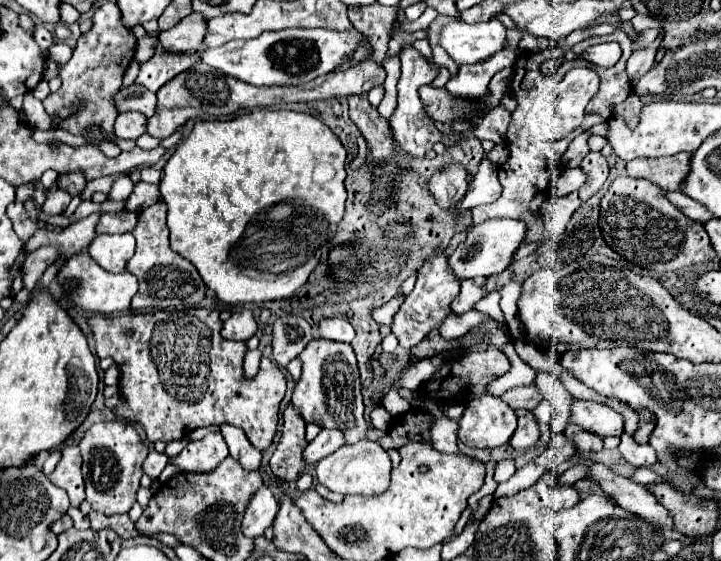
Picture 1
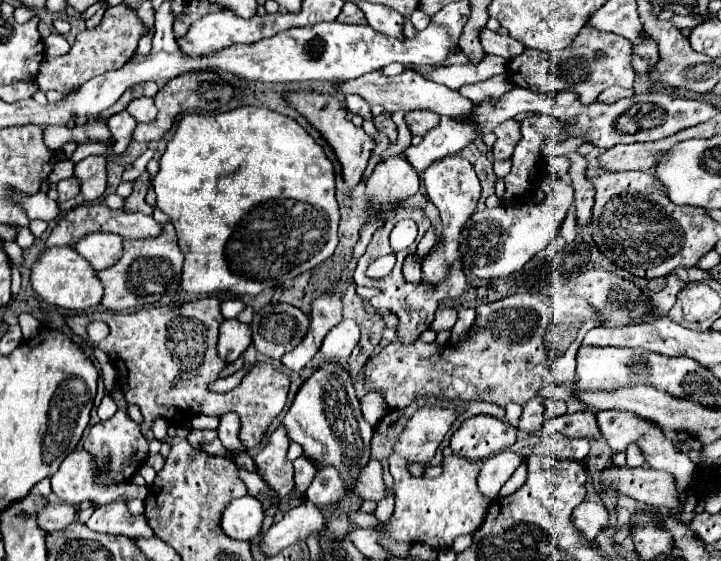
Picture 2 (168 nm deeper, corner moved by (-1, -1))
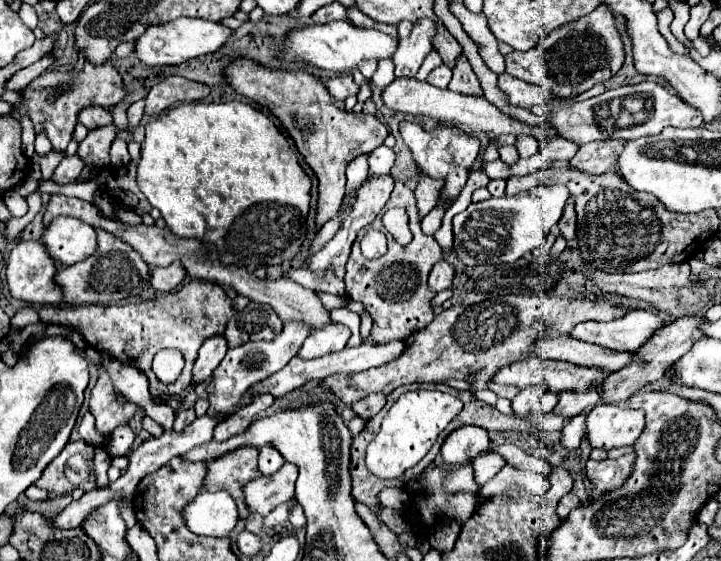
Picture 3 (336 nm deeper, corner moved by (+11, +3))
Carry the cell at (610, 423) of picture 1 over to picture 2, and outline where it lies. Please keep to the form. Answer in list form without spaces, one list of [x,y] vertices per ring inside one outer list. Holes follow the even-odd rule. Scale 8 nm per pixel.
[[[606,410],[606,412],[598,412],[598,424],[600,424],[600,432],[604,434],[608,446],[612,448],[612,452],[626,452],[626,448],[630,444],[636,444],[640,448],[640,452],[644,454],[646,462],[656,468],[656,470],[666,470],[674,476],[676,486],[680,490],[688,490],[692,486],[694,480],[694,470],[696,466],[692,464],[692,460],[688,456],[684,456],[684,452],[676,452],[676,446],[672,442],[672,438],[666,438],[666,434],[662,432],[662,428],[650,420],[644,420],[632,412],[624,412],[624,410]]]

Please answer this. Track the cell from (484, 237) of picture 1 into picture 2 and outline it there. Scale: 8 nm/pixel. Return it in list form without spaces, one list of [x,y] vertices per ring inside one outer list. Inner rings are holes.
[[[544,178],[542,190],[546,198],[534,208],[534,202],[516,200],[512,204],[500,204],[498,208],[486,208],[474,212],[462,232],[460,256],[464,268],[468,268],[478,278],[498,278],[510,276],[520,270],[534,254],[550,244],[550,240],[560,232],[568,208],[574,202],[574,188],[558,178]]]

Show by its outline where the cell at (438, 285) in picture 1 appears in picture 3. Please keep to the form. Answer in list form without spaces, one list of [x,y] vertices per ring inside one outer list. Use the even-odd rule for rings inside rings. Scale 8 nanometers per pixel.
[[[402,122],[400,124],[400,134],[404,138],[404,142],[408,144],[408,148],[414,154],[414,160],[420,168],[420,174],[428,176],[428,178],[442,178],[444,186],[440,188],[440,196],[438,196],[438,204],[448,204],[452,200],[458,198],[458,194],[462,192],[462,188],[466,186],[468,180],[468,164],[472,164],[480,152],[480,140],[476,136],[464,134],[456,128],[450,128],[446,124],[442,124],[440,128],[426,132],[422,130],[418,124],[410,124],[410,122]]]

